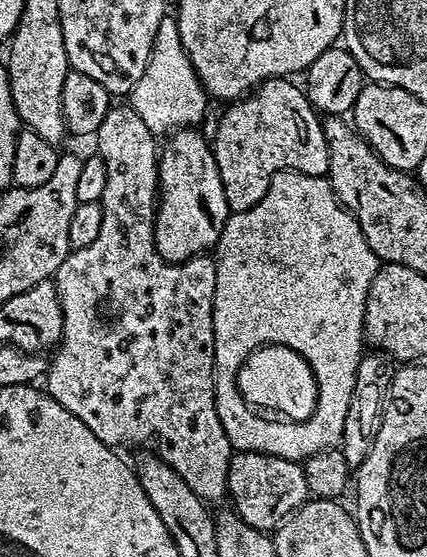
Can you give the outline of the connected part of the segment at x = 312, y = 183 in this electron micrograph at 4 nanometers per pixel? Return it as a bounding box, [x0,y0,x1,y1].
[213,169,380,441]

